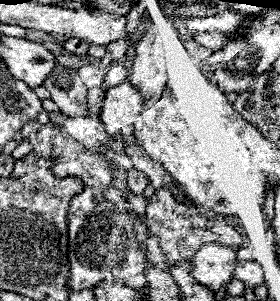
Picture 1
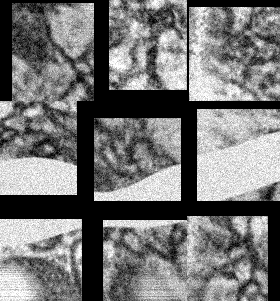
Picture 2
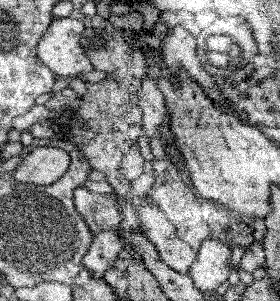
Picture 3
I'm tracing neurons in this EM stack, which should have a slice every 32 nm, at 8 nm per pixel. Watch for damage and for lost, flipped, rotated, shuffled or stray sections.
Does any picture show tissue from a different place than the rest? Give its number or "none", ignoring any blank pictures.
none

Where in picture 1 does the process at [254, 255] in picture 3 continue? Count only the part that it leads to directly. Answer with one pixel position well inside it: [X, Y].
[249, 271]

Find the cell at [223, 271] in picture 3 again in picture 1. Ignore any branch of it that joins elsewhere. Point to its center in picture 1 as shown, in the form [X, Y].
[215, 264]

